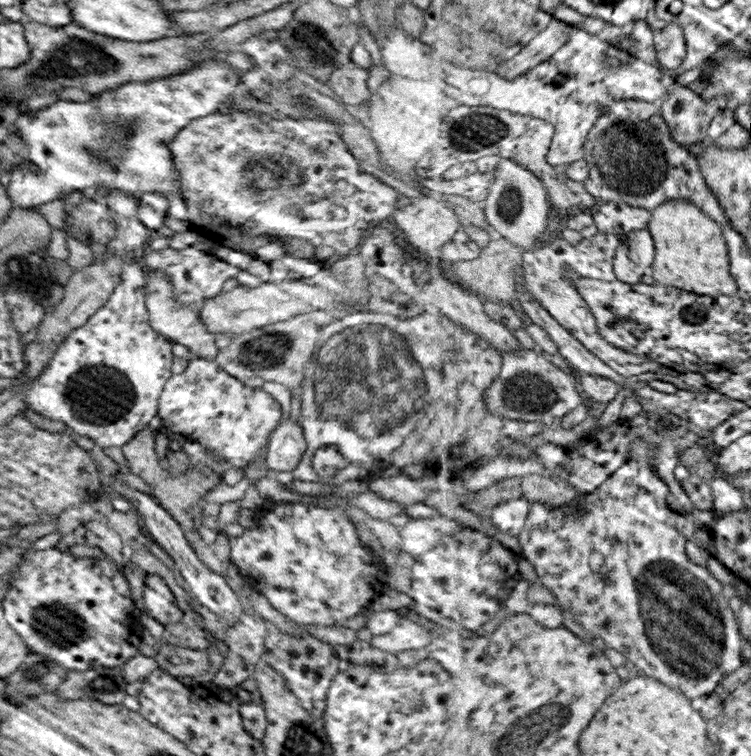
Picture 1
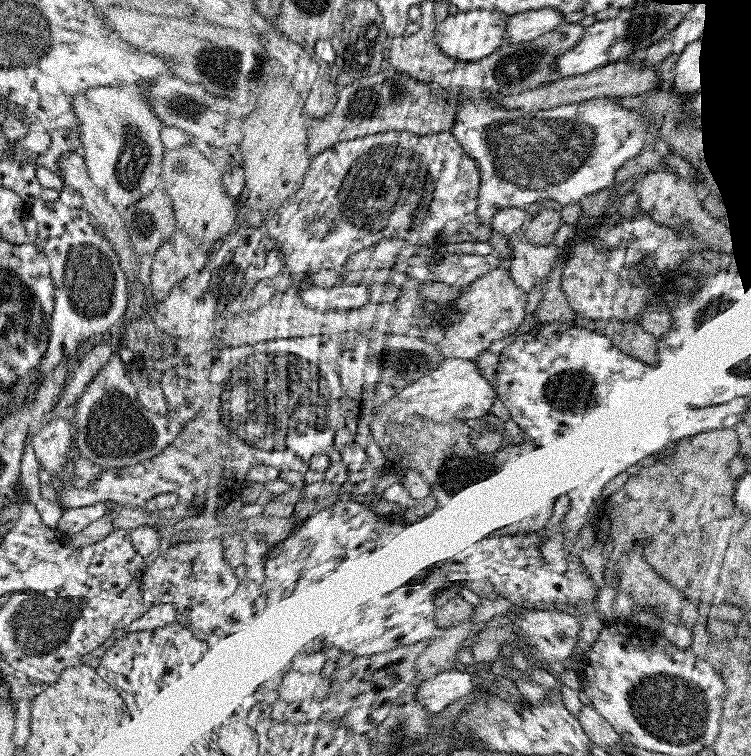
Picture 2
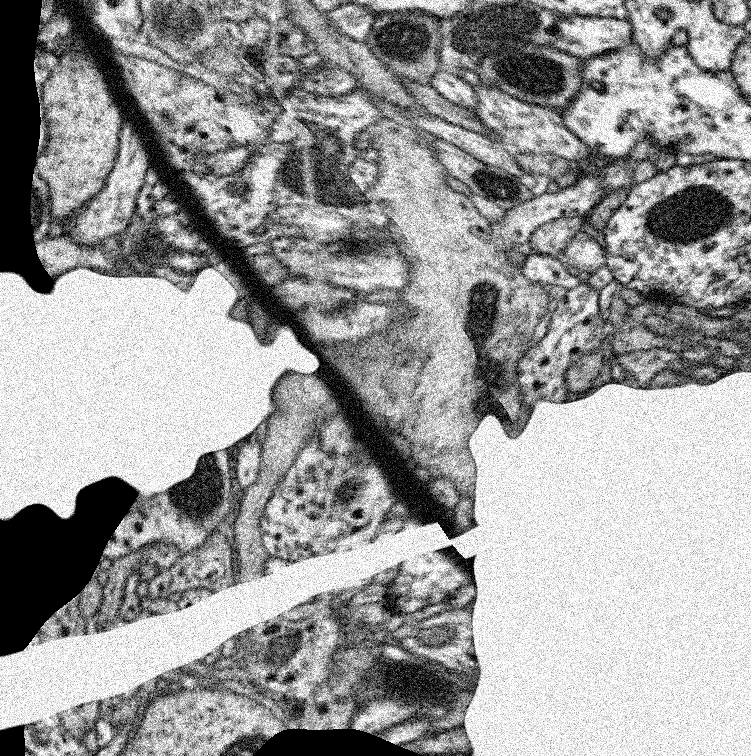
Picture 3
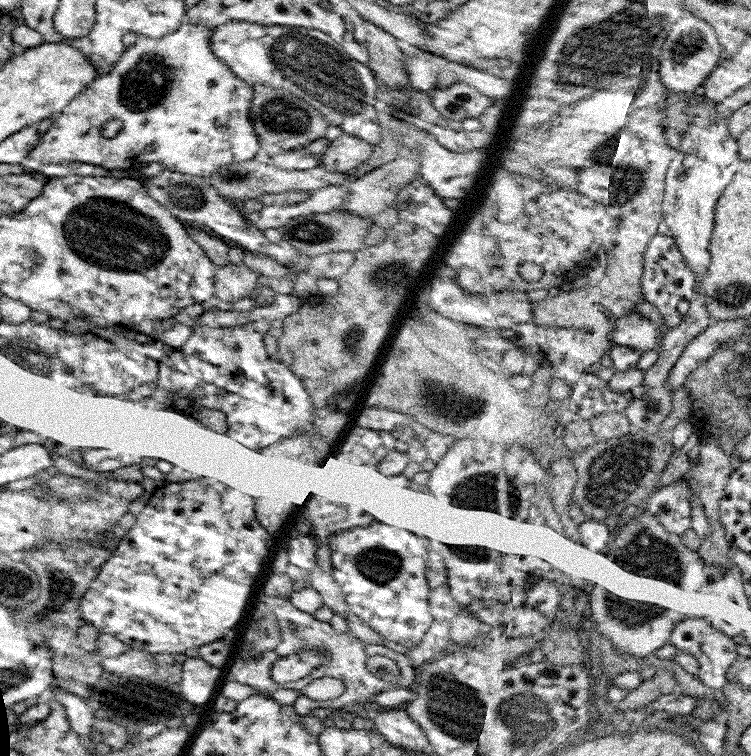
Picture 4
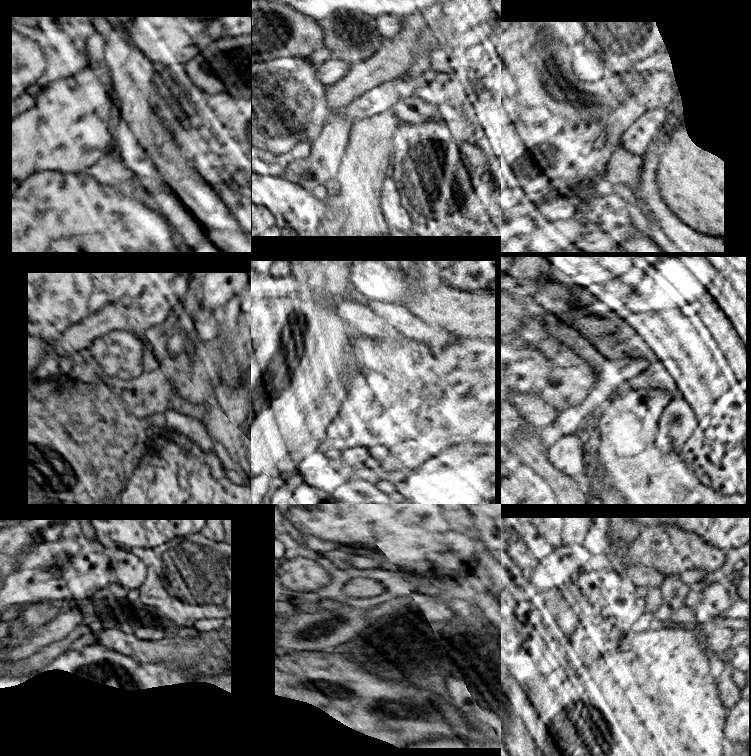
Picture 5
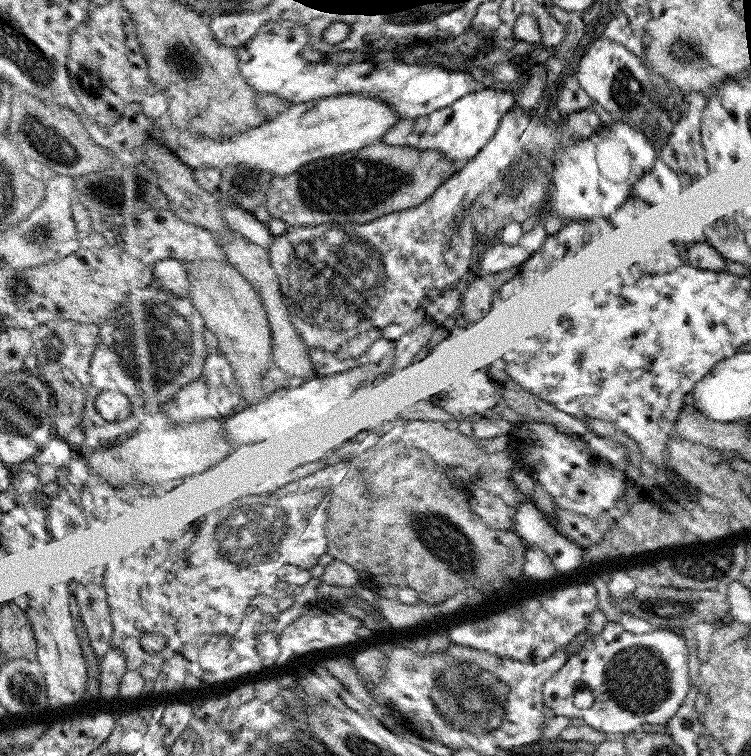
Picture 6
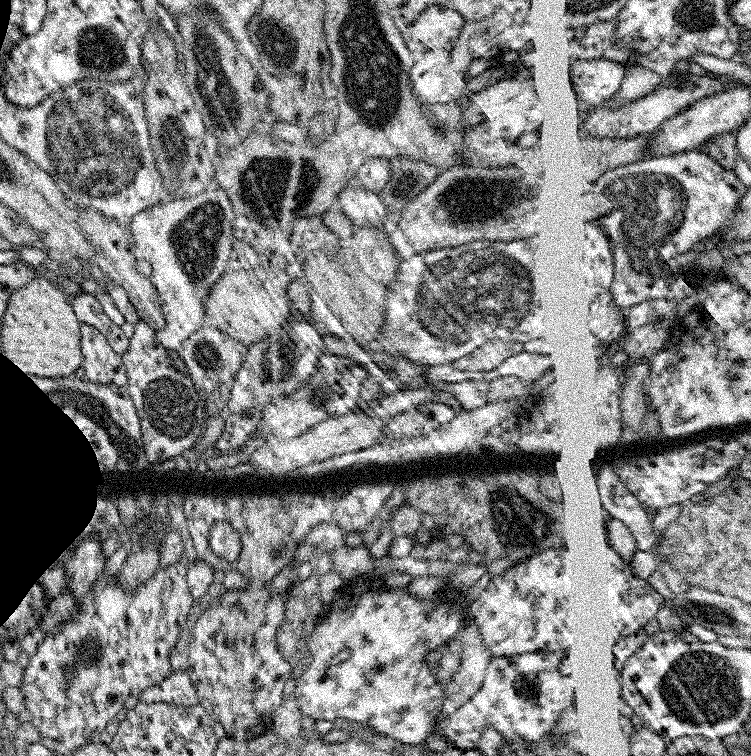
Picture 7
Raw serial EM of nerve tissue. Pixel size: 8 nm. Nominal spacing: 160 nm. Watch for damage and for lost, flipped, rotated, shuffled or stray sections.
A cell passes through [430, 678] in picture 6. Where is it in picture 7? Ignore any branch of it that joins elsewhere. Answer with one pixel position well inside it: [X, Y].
[525, 695]

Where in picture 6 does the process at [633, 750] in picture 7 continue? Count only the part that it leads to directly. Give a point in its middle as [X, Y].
[613, 754]

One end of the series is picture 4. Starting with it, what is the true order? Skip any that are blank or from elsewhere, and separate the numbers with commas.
4, 3, 5, 6, 7, 2, 1

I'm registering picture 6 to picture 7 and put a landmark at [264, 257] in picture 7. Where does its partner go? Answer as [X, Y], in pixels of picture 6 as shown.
[115, 246]

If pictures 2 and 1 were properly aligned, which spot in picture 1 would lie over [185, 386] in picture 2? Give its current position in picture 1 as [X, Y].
[452, 348]

